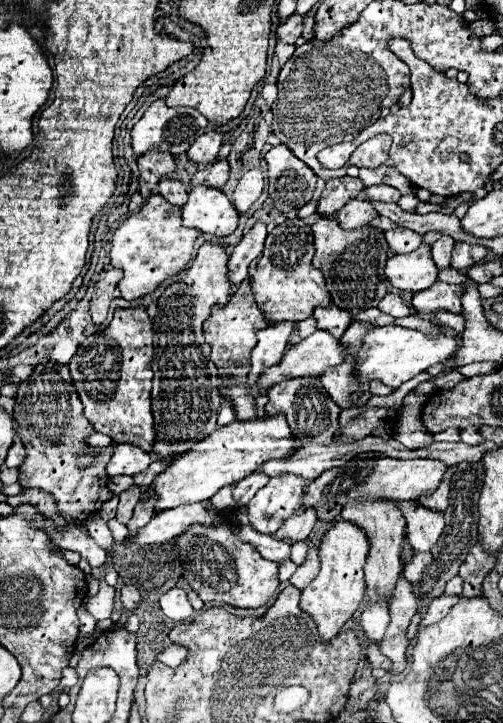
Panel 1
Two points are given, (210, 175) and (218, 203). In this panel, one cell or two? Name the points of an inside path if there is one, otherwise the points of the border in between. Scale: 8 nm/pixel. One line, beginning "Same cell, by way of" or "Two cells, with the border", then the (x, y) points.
Two cells, with the border (188, 191), (191, 191), (194, 187), (209, 187), (222, 189)

